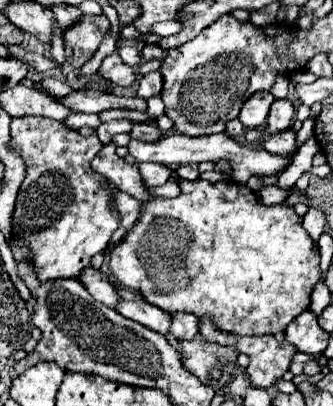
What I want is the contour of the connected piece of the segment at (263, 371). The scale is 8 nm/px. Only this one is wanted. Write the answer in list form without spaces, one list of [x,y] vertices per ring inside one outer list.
[[[208,318],[200,320],[200,334],[208,340],[208,342],[216,342],[216,344],[226,344],[226,346],[232,346],[236,348],[238,352],[244,352],[248,354],[250,358],[250,364],[246,368],[250,380],[254,386],[258,388],[268,388],[276,382],[276,378],[282,378],[284,372],[288,370],[290,362],[292,362],[292,356],[296,352],[296,348],[292,348],[292,344],[288,344],[286,340],[276,340],[274,336],[238,336],[238,334],[224,334],[220,330],[216,330],[212,326],[212,322]]]

